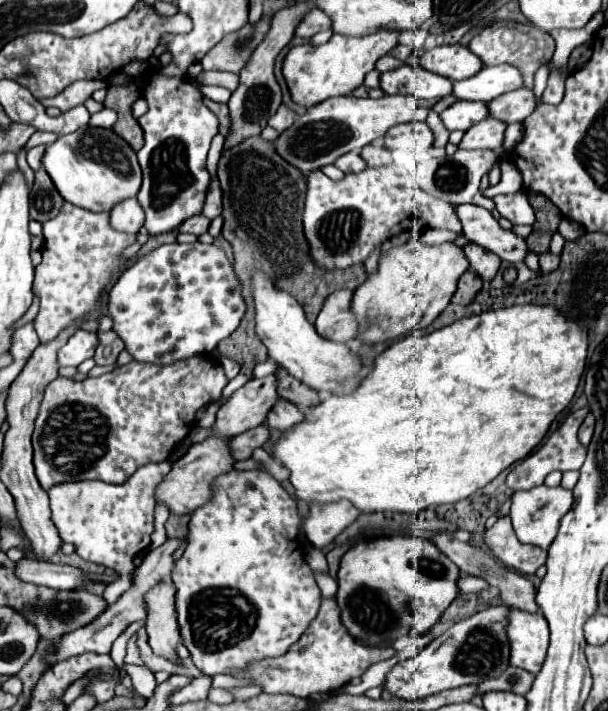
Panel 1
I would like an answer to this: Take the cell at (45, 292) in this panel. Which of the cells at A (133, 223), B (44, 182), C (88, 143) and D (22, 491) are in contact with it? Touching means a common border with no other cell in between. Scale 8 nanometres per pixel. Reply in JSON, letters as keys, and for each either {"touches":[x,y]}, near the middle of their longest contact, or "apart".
{"A":{"touches":[116,229]},"B":{"touches":[54,215]},"C":{"touches":[85,208]},"D":{"touches":[56,335]}}

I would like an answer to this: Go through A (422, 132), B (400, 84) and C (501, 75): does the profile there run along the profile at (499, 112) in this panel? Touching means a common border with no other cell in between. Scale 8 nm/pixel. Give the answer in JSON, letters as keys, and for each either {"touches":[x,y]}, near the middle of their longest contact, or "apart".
{"A":"apart","B":"apart","C":{"touches":[504,93]}}

